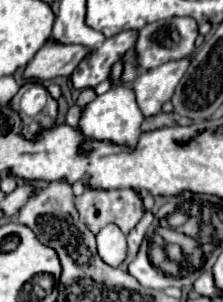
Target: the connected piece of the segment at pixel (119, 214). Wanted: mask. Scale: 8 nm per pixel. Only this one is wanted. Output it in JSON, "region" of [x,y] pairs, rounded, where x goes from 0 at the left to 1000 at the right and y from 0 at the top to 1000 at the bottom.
{"region":[[[386,623],[368,649],[332,649],[332,689],[359,735],[422,775],[484,742],[520,742],[556,775],[574,775],[655,702],[637,662],[592,623]]]}

